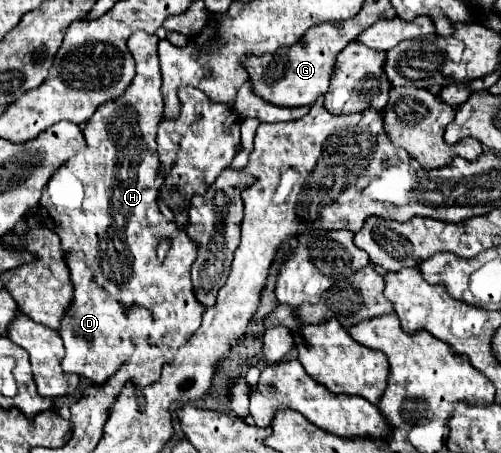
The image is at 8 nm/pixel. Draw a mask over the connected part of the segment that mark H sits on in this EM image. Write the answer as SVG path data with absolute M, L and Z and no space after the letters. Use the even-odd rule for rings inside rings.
M136 31L128 39L128 51L136 61L136 77L132 85L124 91L122 97L108 101L98 107L98 111L88 119L82 133L86 135L86 149L68 159L48 181L40 199L40 215L44 217L44 225L54 231L64 251L76 253L82 251L86 255L86 263L92 269L96 283L116 301L120 301L126 309L142 307L148 309L154 317L154 331L150 337L150 345L162 355L166 363L172 363L180 343L192 335L200 323L204 313L204 305L196 299L190 281L190 269L198 255L198 245L188 237L186 229L178 227L176 221L168 219L158 209L158 155L156 155L156 129L160 119L160 111L164 109L164 99L160 93L162 73L158 65L156 45L158 37L146 31ZM162 239L170 241L170 251L166 259L160 263L156 257L156 247Z

